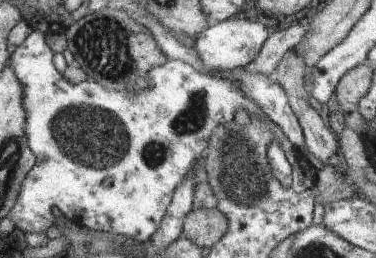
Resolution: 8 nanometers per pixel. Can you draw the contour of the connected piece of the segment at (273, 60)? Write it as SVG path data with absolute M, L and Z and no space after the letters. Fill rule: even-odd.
M301 22L288 29L271 32L258 55L245 66L245 70L252 74L273 77L275 69L281 64L285 55L302 41L308 26Z

